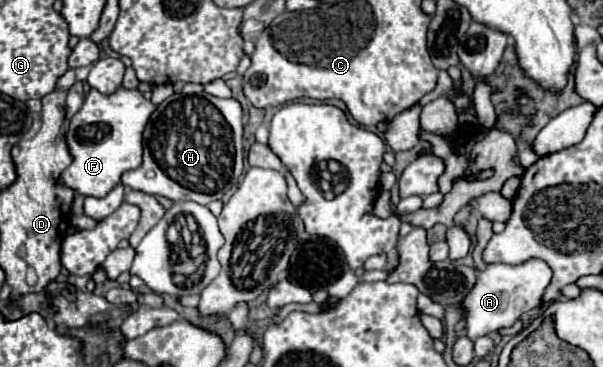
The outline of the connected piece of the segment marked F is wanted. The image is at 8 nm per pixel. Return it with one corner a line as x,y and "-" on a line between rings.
121,86
113,94
101,94
91,88
85,94
81,110
69,122
65,140
73,162
59,174
57,182
83,196
105,196
113,186
121,182
123,172
141,166
143,130
153,108
153,102
147,100
139,90

